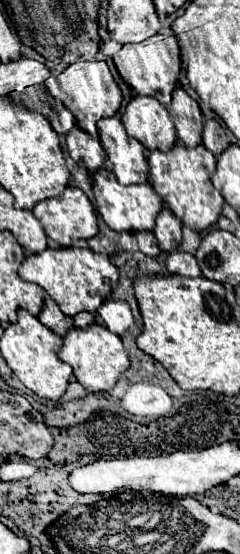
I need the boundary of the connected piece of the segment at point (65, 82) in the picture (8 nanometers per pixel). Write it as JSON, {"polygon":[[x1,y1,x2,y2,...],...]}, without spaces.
{"polygon":[[83,61,69,65,61,75,57,75,61,91,65,93,65,106,77,119,77,125,91,137,97,135,97,121,103,117,113,117,121,107,121,89,115,83,105,61]]}

